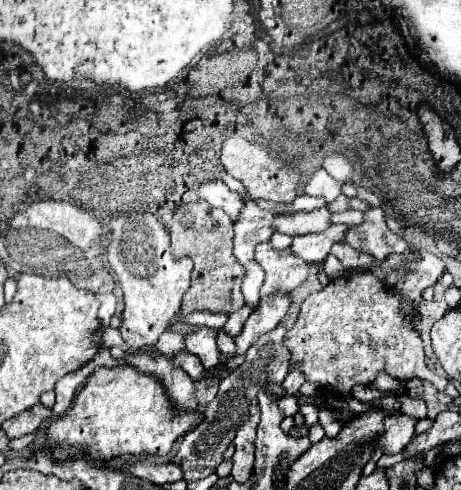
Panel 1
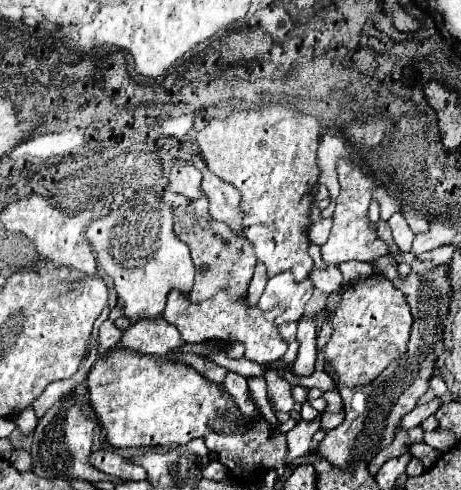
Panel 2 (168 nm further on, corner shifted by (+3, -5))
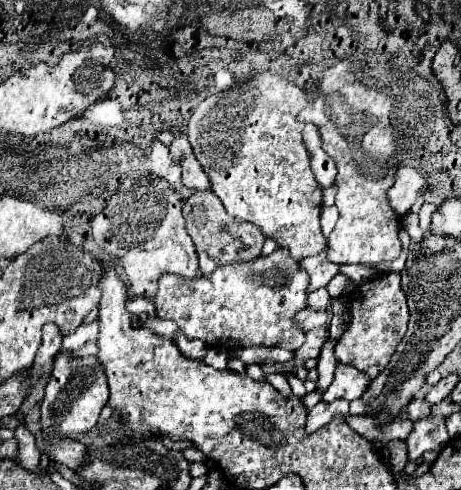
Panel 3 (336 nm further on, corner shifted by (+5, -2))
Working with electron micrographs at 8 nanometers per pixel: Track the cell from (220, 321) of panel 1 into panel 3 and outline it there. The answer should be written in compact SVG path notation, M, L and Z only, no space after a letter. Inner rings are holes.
M275 249L271 255L257 257L255 261L249 263L223 265L207 277L185 279L179 275L163 275L159 279L159 291L155 295L155 311L161 319L175 321L187 339L201 339L207 345L227 343L231 349L265 345L265 347L281 347L281 349L295 351L303 345L305 335L293 325L291 317L297 311L305 309L307 285L309 285L309 277L299 269L299 261L291 259L287 249Z

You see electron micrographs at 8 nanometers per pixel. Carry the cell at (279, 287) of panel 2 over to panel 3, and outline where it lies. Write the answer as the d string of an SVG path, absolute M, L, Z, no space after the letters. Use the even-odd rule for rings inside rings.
M319 253L319 255L315 255L315 257L303 259L303 261L301 261L301 269L303 269L303 271L309 275L309 279L311 279L311 283L309 283L309 287L307 287L309 293L325 287L325 285L331 281L331 277L333 277L335 273L339 273L337 265L331 263L331 261L327 261L325 253Z

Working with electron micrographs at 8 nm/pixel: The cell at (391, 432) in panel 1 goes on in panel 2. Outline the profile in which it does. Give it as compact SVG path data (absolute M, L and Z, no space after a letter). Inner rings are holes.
M431 400L431 402L425 402L425 404L417 404L417 406L401 420L401 426L403 426L403 428L419 426L425 418L429 418L431 414L435 414L439 406L441 406L441 400Z

